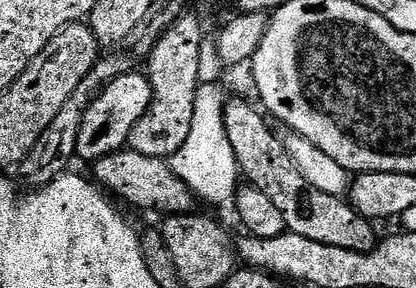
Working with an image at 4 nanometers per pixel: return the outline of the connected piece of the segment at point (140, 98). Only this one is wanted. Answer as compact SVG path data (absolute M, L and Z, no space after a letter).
M134 71L120 75L106 86L105 91L84 116L81 130L77 136L76 156L89 161L88 163L96 163L101 157L120 153L128 146L131 131L139 123L139 119L143 119L143 115L148 111L152 101L153 84L144 72Z

